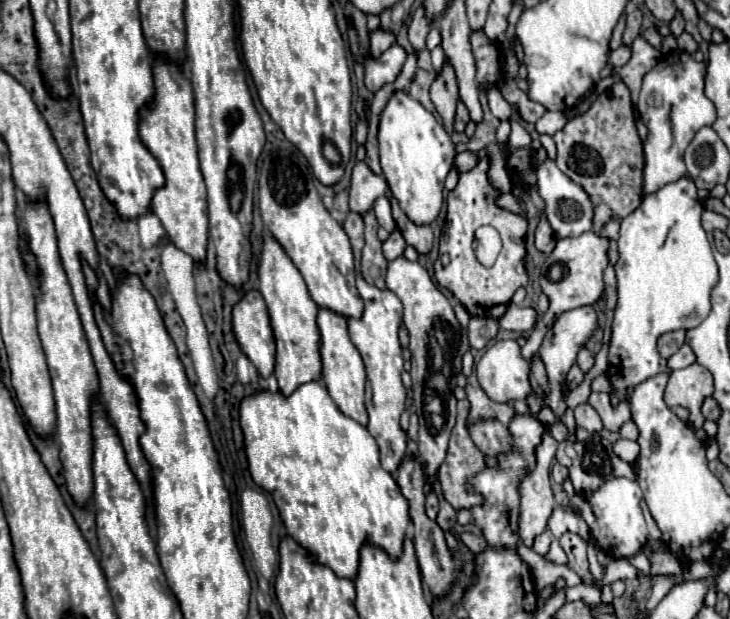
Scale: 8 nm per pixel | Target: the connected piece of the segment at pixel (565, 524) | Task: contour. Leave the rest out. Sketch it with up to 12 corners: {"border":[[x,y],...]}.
{"border":[[555,507],[549,529],[555,537],[565,531],[578,534],[585,541],[590,530],[577,513]]}

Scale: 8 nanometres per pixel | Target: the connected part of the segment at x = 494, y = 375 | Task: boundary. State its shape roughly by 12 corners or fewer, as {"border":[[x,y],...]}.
{"border":[[517,341],[493,343],[475,365],[499,403],[525,399],[527,359]]}

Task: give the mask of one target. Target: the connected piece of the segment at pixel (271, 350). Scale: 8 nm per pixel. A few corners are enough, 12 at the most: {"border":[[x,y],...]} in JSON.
{"border":[[249,289],[233,307],[241,351],[267,379],[275,339],[265,301]]}

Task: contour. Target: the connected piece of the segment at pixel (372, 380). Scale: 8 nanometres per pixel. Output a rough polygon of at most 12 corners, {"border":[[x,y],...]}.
{"border":[[363,217],[343,223],[365,309],[347,319],[365,369],[367,429],[395,473],[407,433],[401,299],[361,277]]}

